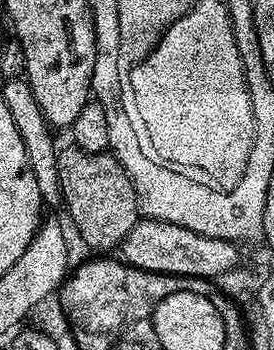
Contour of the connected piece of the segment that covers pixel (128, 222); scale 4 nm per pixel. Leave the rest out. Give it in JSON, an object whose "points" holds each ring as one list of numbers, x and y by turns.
{"points":[[75,147,67,148,61,148,56,155,63,212,68,213,70,225,81,233,92,251,115,250,142,217,134,183,111,152,87,153]]}

